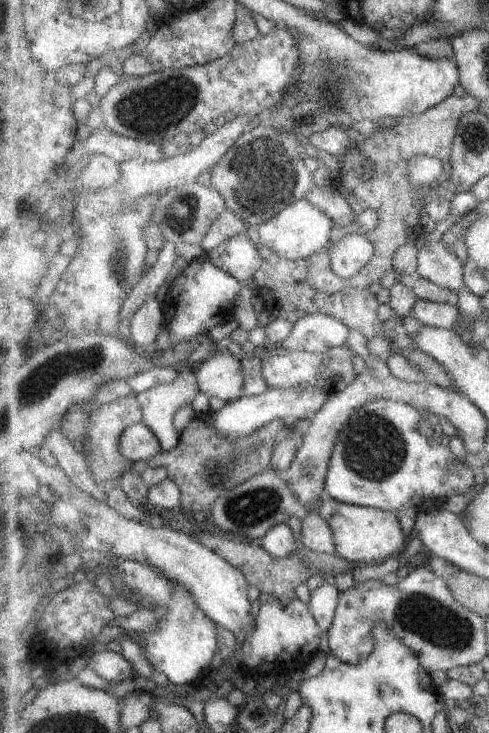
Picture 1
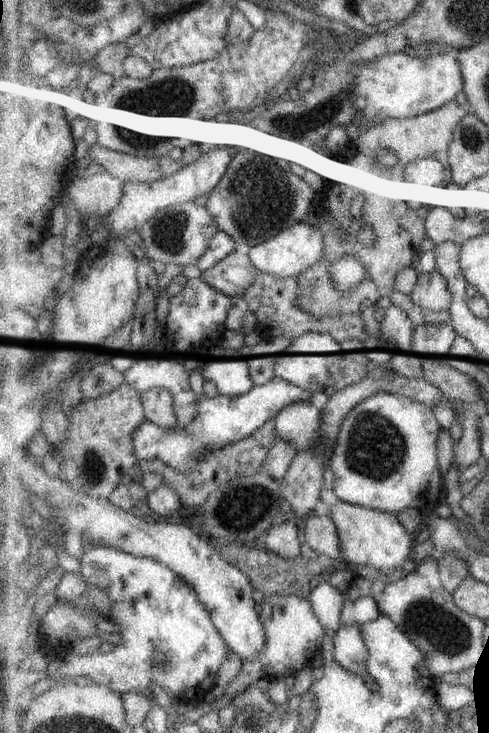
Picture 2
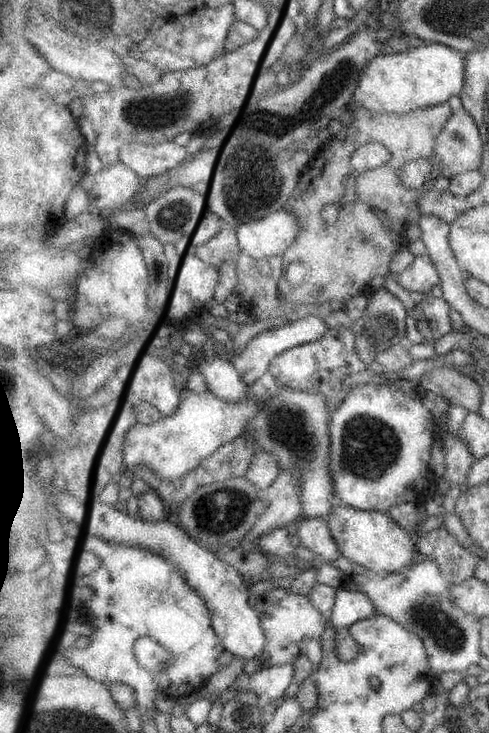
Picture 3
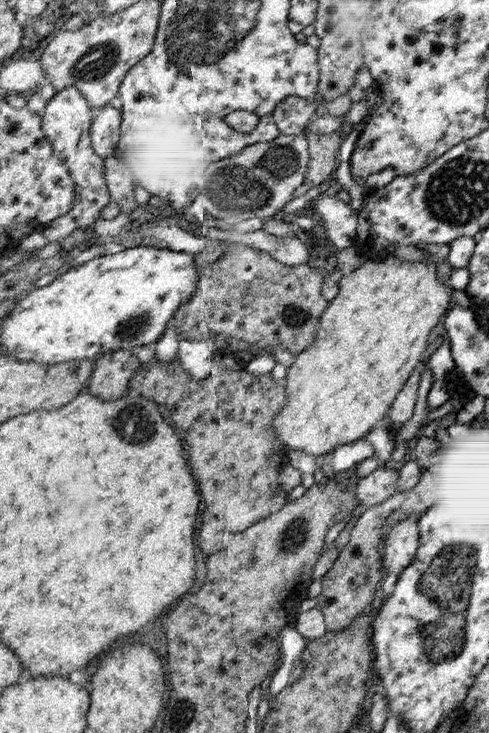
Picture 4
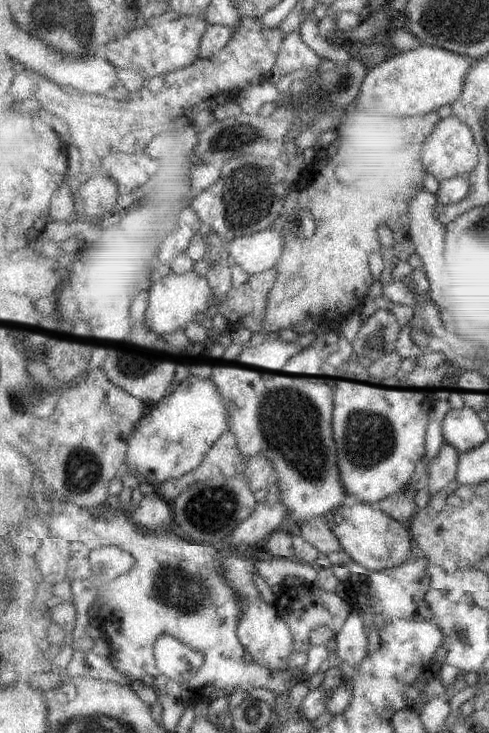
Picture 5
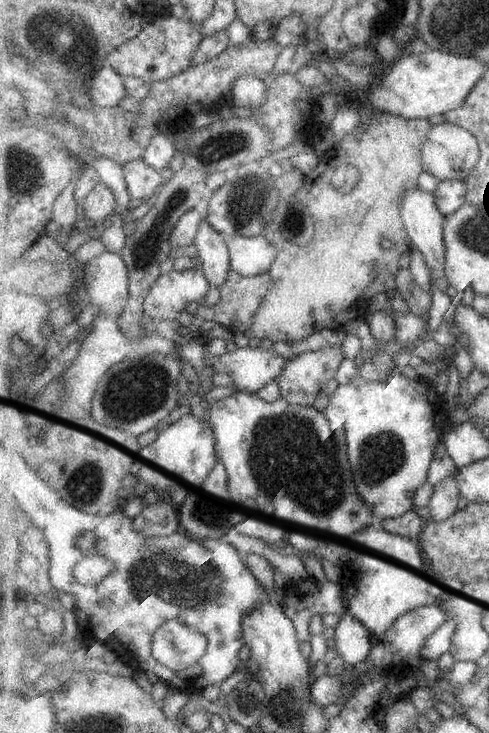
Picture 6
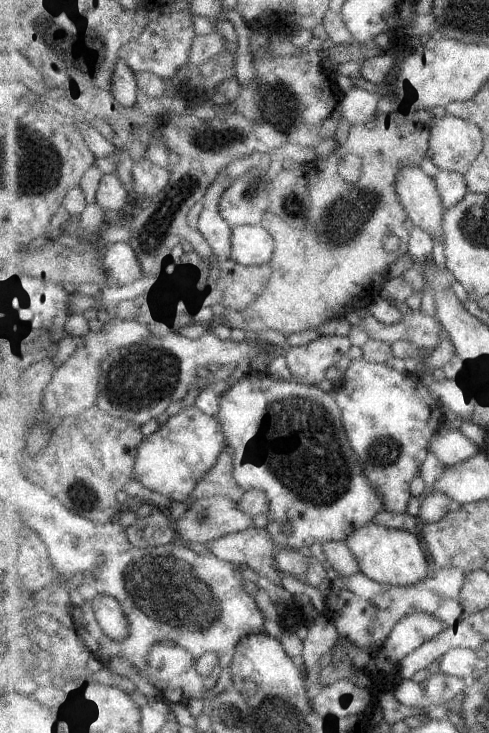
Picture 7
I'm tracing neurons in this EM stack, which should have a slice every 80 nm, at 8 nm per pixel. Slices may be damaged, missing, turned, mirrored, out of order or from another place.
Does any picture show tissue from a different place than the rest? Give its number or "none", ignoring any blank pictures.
4

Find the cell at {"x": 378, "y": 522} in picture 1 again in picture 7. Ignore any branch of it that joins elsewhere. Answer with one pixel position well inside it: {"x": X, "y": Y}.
{"x": 393, "y": 557}

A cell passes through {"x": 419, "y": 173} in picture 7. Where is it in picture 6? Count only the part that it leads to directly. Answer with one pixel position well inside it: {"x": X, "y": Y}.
{"x": 425, "y": 222}

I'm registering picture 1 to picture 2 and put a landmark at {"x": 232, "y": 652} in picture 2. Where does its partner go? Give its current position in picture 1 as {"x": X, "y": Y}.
{"x": 233, "y": 646}

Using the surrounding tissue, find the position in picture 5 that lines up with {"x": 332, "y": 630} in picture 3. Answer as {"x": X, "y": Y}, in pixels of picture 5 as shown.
{"x": 349, "y": 624}

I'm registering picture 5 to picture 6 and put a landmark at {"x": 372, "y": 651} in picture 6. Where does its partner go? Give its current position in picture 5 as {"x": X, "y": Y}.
{"x": 373, "y": 659}

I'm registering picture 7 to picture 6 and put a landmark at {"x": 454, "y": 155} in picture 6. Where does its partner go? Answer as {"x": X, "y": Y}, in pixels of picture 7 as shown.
{"x": 462, "y": 146}

